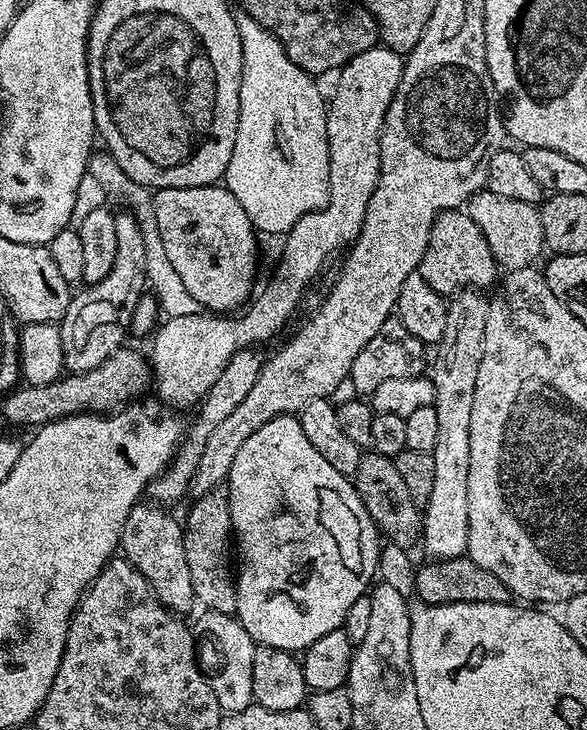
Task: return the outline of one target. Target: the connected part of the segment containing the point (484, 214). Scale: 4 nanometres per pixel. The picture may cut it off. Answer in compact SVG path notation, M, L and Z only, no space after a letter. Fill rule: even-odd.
M487 190L475 192L466 205L468 216L482 230L497 265L501 269L513 272L537 263L540 251L545 251L540 208L535 204L514 202L514 198L501 198Z

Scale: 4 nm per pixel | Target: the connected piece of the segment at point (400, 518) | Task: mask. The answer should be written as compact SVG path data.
M375 450L361 455L354 483L356 493L362 498L370 518L376 523L376 531L387 543L409 550L421 543L424 531L422 508L412 497L410 490L406 490L406 482L402 482L402 474L398 474L393 457L380 456Z

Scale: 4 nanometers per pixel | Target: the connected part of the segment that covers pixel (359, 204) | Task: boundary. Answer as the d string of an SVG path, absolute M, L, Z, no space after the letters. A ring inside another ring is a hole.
M377 46L358 54L339 69L335 77L336 89L332 92L332 100L330 96L326 104L328 204L318 212L308 212L298 218L283 237L280 269L265 286L264 293L236 314L241 316L227 318L201 311L185 314L183 318L167 317L155 329L151 337L150 363L158 384L160 380L159 395L172 396L173 409L199 405L210 386L214 386L218 374L226 370L226 362L230 362L240 348L264 346L267 340L274 339L295 314L308 283L323 270L324 263L335 252L343 253L358 238L362 222L366 222L366 206L370 206L370 198L374 198L380 177L380 135L384 119L404 73L405 57L384 47Z

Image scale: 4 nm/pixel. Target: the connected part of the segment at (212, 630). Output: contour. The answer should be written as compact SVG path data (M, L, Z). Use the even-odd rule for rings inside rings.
M207 610L201 613L194 623L194 639L202 674L210 690L214 690L214 698L218 698L221 713L246 710L254 702L254 650L258 645L246 634L235 615Z

